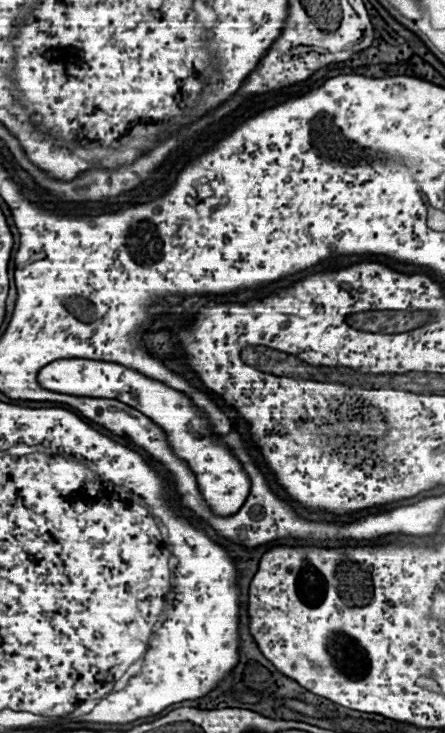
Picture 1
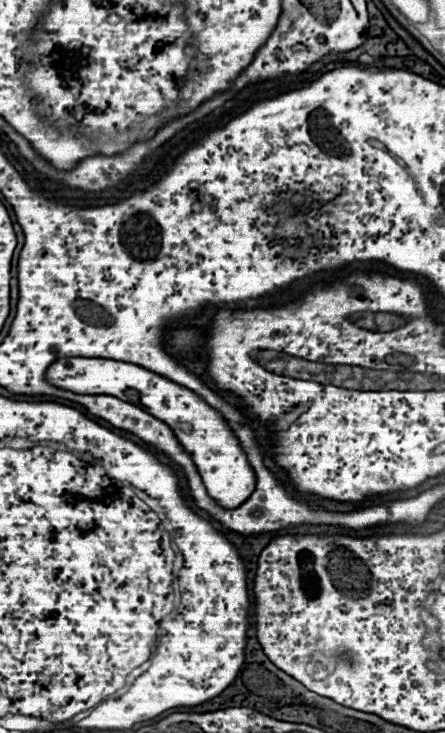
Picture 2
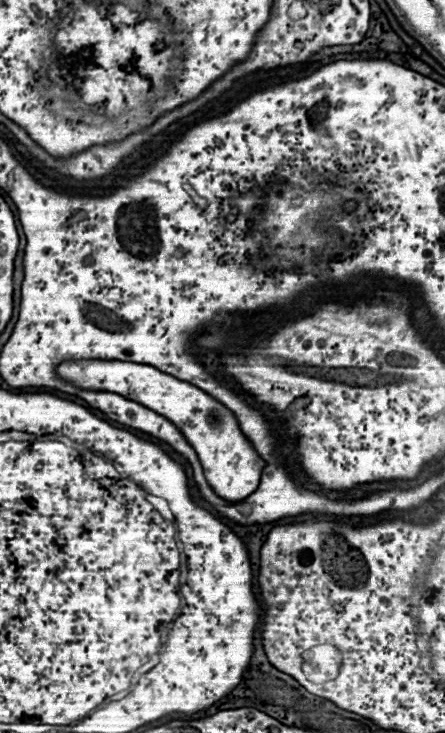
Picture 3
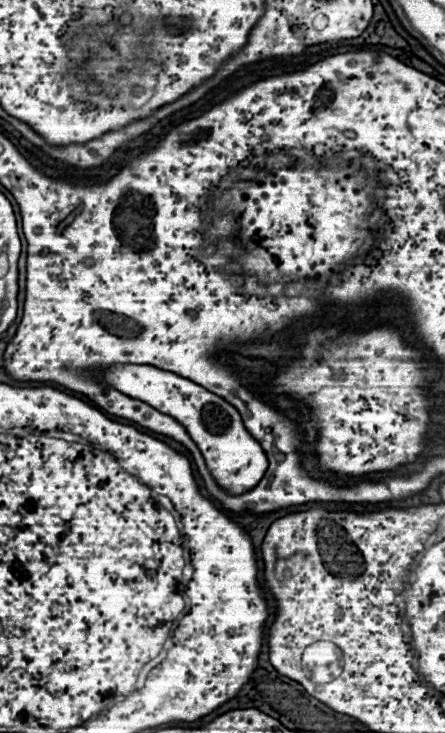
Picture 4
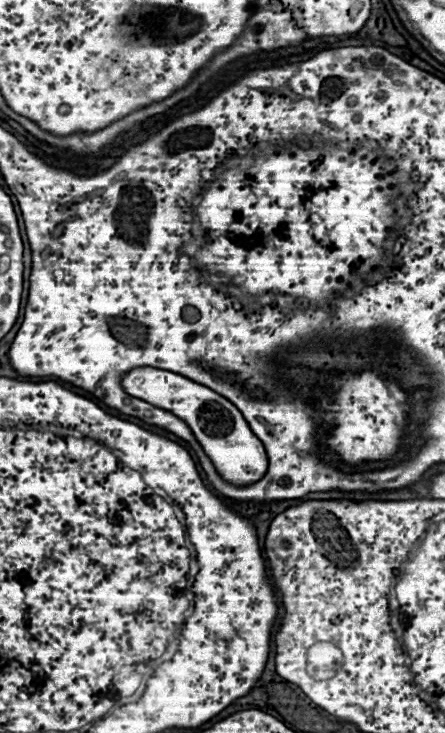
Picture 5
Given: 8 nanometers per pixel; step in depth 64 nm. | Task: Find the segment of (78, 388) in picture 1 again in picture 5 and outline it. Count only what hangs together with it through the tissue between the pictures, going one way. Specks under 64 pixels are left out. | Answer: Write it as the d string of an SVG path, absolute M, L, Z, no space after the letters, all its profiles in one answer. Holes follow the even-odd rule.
M136 368L128 372L122 380L124 390L148 404L164 408L178 418L182 418L194 432L196 440L202 444L208 458L214 462L218 474L232 484L252 484L260 480L268 468L268 458L260 440L248 428L248 422L224 396L212 392L210 388L196 384L180 374L156 370L156 368Z

